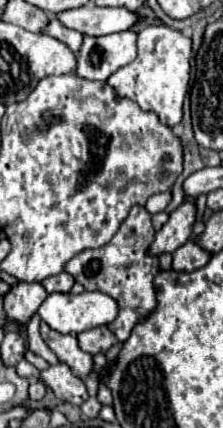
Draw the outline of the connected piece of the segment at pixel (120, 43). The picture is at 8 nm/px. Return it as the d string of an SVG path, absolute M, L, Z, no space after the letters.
M116 32L108 36L84 36L76 54L76 76L88 80L106 80L118 66L136 58L136 32Z

